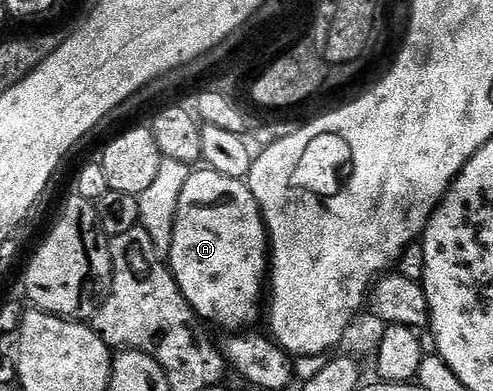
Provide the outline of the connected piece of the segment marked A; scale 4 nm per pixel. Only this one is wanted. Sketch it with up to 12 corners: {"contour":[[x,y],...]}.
{"contour":[[191,170],[168,266],[191,312],[260,315],[268,232],[249,182]]}

